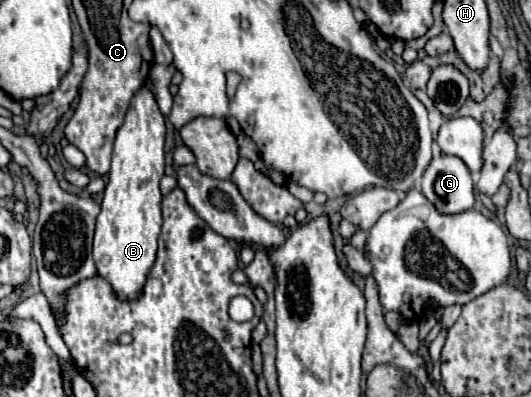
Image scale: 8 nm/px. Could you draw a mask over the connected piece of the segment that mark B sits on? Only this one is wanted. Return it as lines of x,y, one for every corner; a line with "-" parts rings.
144,85
134,95
126,119
116,133
110,181
104,189
94,235
94,263
98,275
112,285
120,301
134,301
140,297
156,259
162,227
162,194
158,185
164,177
164,135
164,115
150,89

